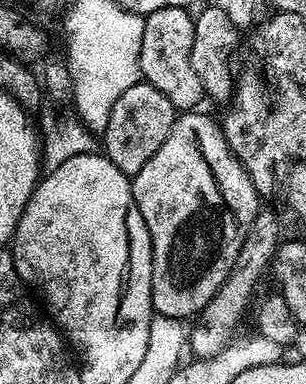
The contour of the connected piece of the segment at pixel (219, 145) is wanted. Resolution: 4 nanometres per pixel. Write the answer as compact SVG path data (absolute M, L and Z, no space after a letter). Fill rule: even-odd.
M182 113L159 152L131 178L133 199L147 224L153 245L153 309L163 318L189 320L200 314L227 280L235 256L239 256L239 248L243 248L243 240L259 213L259 195L249 174L231 152L220 125L201 113Z

